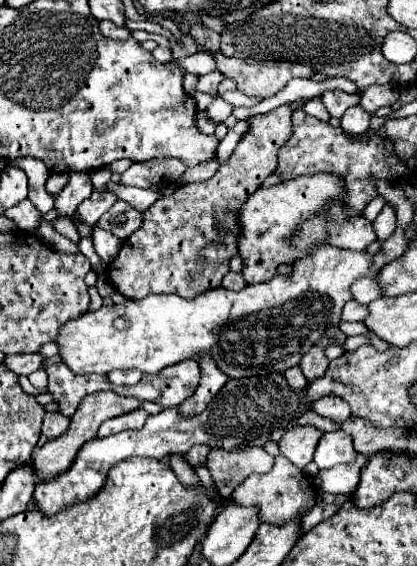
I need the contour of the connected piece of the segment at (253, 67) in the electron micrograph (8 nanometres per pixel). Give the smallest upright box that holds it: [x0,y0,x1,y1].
[196,42,314,100]

